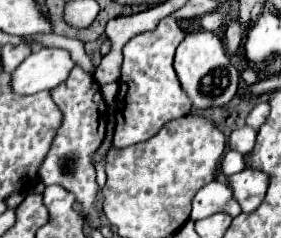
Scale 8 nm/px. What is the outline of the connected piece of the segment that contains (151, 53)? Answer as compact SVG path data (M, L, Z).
M164 17L156 29L132 37L124 45L124 63L120 77L120 91L116 97L116 127L114 147L130 147L154 137L162 125L190 113L192 103L180 87L174 73L174 51L184 39L184 31L172 17Z

